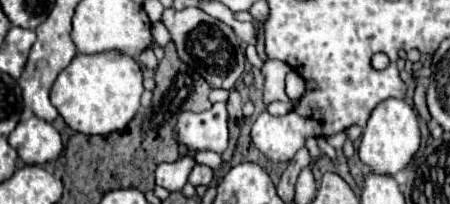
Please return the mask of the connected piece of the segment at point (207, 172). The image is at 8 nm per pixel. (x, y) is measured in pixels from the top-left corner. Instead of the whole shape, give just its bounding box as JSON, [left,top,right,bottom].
[188,166,212,186]

